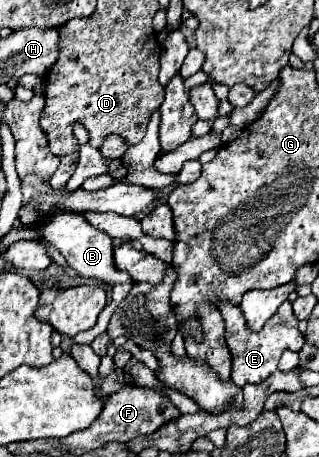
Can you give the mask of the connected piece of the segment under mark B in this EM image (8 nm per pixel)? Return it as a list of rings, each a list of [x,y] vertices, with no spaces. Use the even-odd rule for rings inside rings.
[[[22,208],[20,210],[20,222],[24,226],[34,226],[38,220],[44,220],[42,238],[60,250],[60,254],[66,258],[68,266],[74,268],[80,278],[94,278],[94,280],[100,280],[106,286],[132,282],[130,274],[126,270],[118,270],[116,264],[114,264],[112,238],[106,232],[100,232],[100,230],[92,228],[82,216],[76,216],[74,212],[68,212],[68,214],[54,214],[52,218],[46,220],[44,214],[38,212],[36,208]]]

